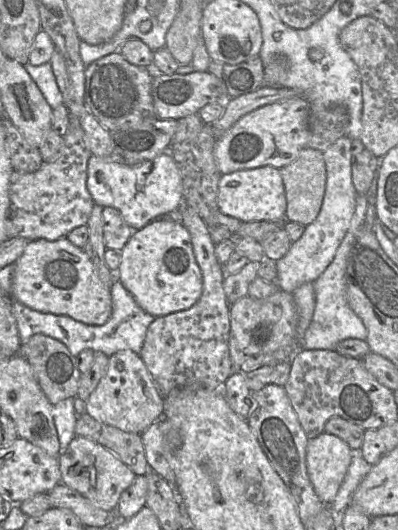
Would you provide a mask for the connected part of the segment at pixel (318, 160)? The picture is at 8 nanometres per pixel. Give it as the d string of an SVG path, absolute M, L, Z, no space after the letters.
M305 147L290 164L279 169L287 200L285 219L304 226L312 223L318 216L326 188L326 164L323 152Z

